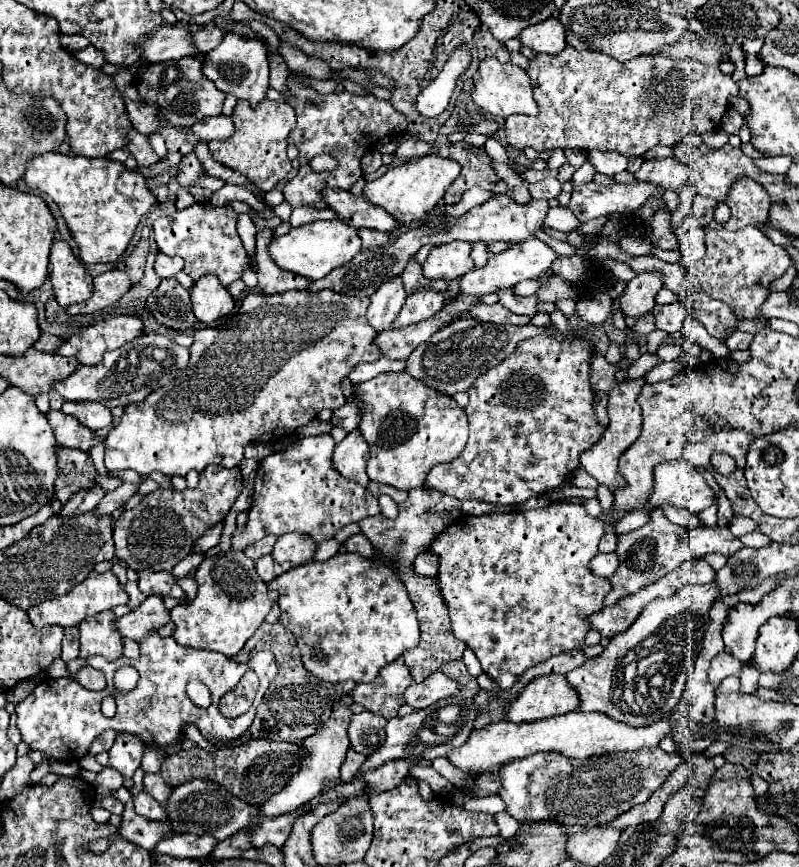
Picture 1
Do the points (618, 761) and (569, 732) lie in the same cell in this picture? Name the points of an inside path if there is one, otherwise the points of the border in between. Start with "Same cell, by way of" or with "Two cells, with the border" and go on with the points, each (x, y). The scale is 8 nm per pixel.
Two cells, with the border (521, 758), (528, 758), (538, 753), (561, 753), (569, 758), (585, 759), (589, 758), (589, 756), (600, 756), (613, 752), (659, 747)

